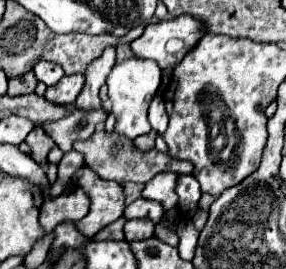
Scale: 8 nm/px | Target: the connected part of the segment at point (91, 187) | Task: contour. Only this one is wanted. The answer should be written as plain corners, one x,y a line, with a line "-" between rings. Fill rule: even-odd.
83,167
77,173
77,185
81,185
91,195
91,209
87,217
83,217
77,227
85,237
97,235
103,227
117,221
121,211
125,209
125,195
123,187
115,181
103,181
93,171

